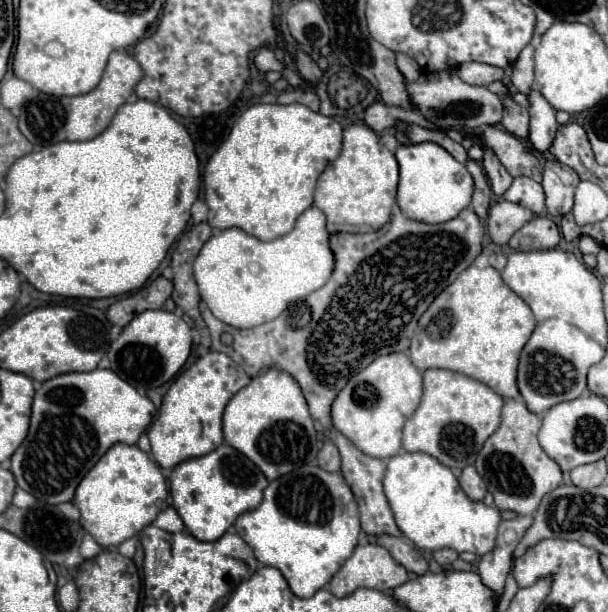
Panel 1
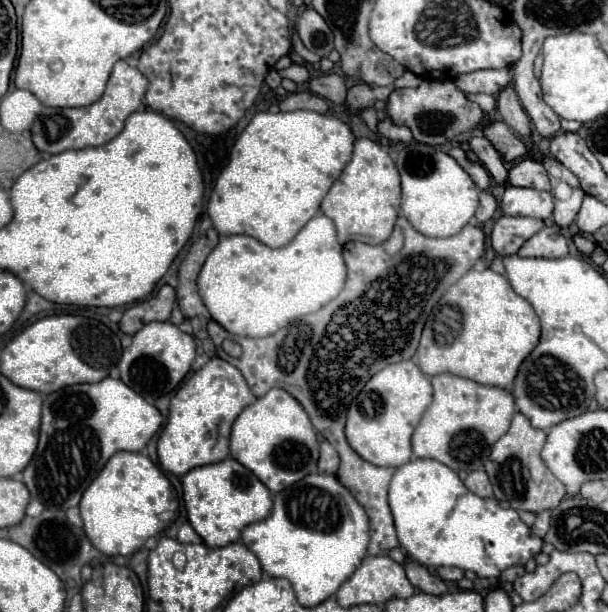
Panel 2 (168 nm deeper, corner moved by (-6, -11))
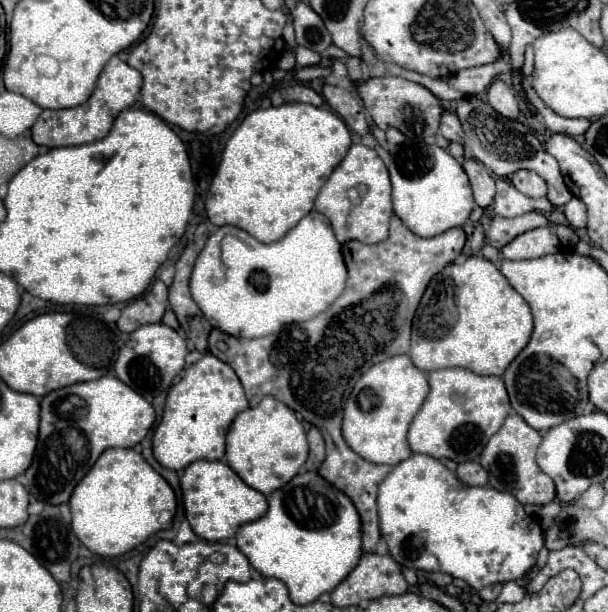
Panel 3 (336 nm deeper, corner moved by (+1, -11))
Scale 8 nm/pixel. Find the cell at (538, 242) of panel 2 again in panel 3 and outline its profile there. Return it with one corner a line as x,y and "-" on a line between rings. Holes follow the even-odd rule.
537,227
537,229
525,231
523,235
517,235
501,251
505,259
535,259
535,257
555,253
557,249
559,249
557,235
551,233
549,227

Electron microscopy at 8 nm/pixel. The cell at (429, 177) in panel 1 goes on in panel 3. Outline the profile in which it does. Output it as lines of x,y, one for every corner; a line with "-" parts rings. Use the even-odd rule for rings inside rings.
399,145
393,155
393,163
389,165
389,173
393,183
395,215
419,237
435,237
447,229
461,227
475,205
469,179
461,163
437,145

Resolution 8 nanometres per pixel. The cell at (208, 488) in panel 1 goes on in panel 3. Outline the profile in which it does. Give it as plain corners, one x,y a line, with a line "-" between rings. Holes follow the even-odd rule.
195,461
184,469
180,477
183,489
183,505
191,529
205,541
223,541
235,537
243,523
259,519
267,511
267,499
263,493
247,487
243,479
223,461

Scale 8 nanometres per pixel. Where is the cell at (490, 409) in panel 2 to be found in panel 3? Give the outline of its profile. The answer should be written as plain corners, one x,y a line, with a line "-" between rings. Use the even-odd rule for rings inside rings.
433,369
433,371
423,371
427,375
427,383
429,383
429,393
427,399
423,401
423,405
419,407
417,415
413,417
411,425
409,425
409,433
407,433
407,443
411,447
413,453
425,453
431,455
435,459
453,459
457,463
467,463
467,461
477,461
483,447
487,445
487,439
499,431
499,427
503,425
511,405
509,405
509,397
503,385
501,377
485,377
485,375
475,375
469,369

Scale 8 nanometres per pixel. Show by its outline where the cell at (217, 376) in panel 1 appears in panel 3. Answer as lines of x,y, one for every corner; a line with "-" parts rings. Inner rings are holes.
205,353
197,363
185,369
183,379
177,381
167,395
161,423
153,433
155,459
173,471
181,471
197,459
223,459
229,425
235,415
247,407
249,403
235,371
221,359

